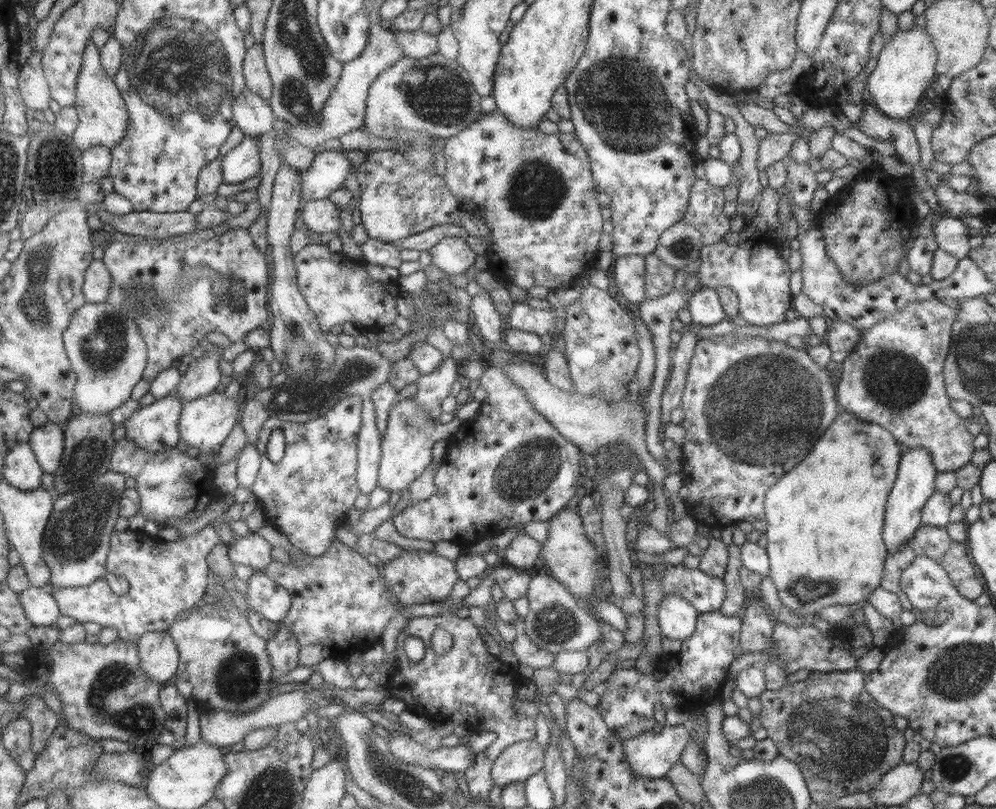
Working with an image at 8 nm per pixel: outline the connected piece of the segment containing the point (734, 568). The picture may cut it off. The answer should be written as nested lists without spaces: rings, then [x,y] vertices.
[[[729,545],[728,563],[724,575],[722,576],[725,583],[726,595],[721,603],[719,612],[725,616],[735,616],[739,608],[743,606],[745,600],[745,589],[739,582],[738,572],[742,562],[740,559],[740,545]]]

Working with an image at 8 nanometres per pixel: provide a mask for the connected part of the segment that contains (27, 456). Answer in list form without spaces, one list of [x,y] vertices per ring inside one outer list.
[[[30,442],[18,444],[7,455],[4,476],[9,485],[31,492],[43,484],[43,468]]]

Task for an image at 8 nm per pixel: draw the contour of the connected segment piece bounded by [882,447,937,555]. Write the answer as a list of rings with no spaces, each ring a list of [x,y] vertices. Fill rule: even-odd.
[[[906,447],[900,454],[896,481],[888,494],[884,506],[883,542],[887,555],[892,555],[899,547],[907,542],[913,532],[922,524],[920,521],[921,509],[928,496],[934,491],[936,476],[931,453],[926,448]]]

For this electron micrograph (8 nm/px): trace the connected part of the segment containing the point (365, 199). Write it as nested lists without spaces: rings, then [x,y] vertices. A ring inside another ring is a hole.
[[[393,149],[374,150],[369,151],[365,161],[355,168],[354,175],[361,194],[355,204],[360,212],[361,226],[369,238],[391,243],[432,226],[449,223],[463,227],[471,236],[487,240],[490,235],[481,218],[461,209],[460,201],[445,186],[442,177],[435,173],[433,165],[425,170],[418,169]]]

